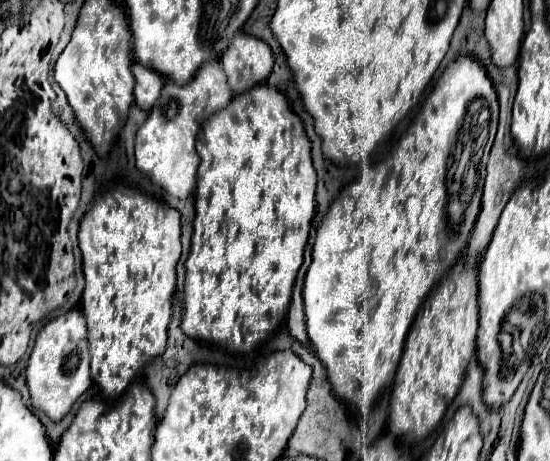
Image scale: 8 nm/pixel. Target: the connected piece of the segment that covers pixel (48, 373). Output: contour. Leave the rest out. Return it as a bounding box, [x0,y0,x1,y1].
[27,310,91,422]

